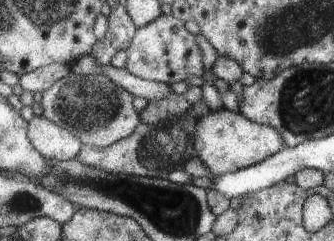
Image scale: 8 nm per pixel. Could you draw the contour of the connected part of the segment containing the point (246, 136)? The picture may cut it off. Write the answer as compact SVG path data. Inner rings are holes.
M223 107L210 110L206 116L198 118L195 137L197 155L206 163L206 167L210 167L211 176L260 163L285 147L285 140L272 124L256 123L240 112Z

